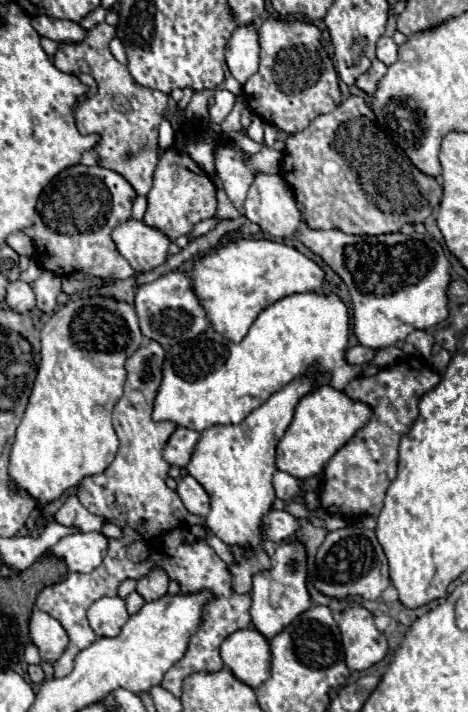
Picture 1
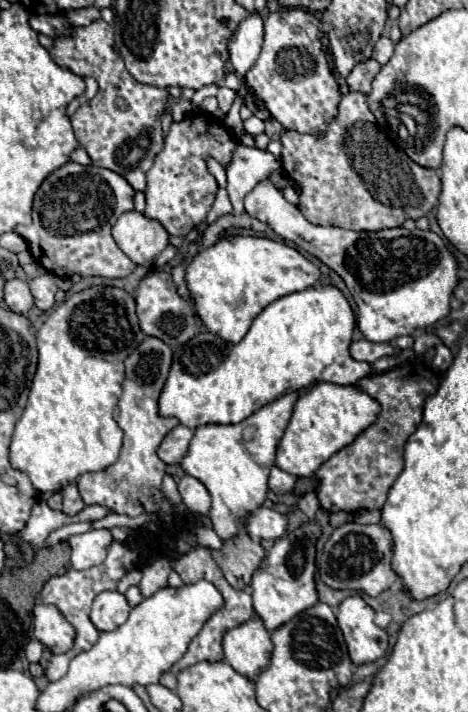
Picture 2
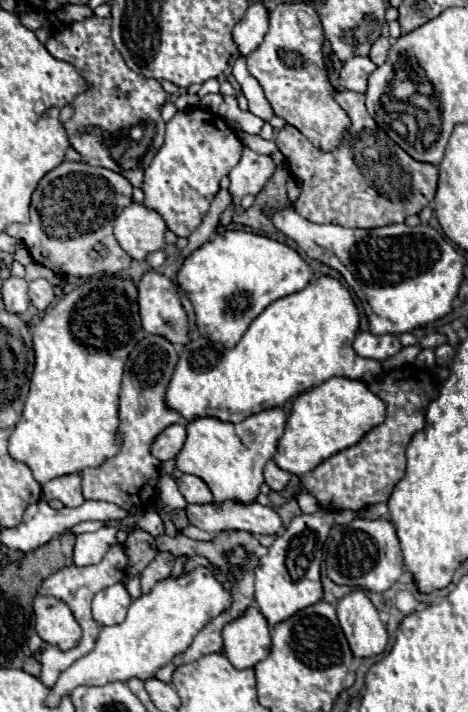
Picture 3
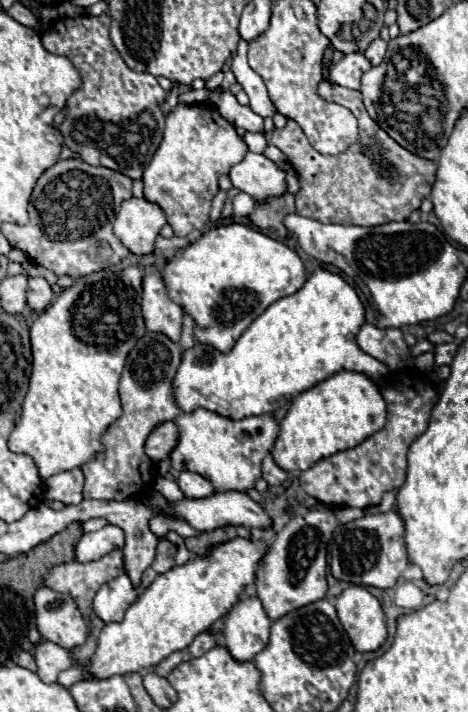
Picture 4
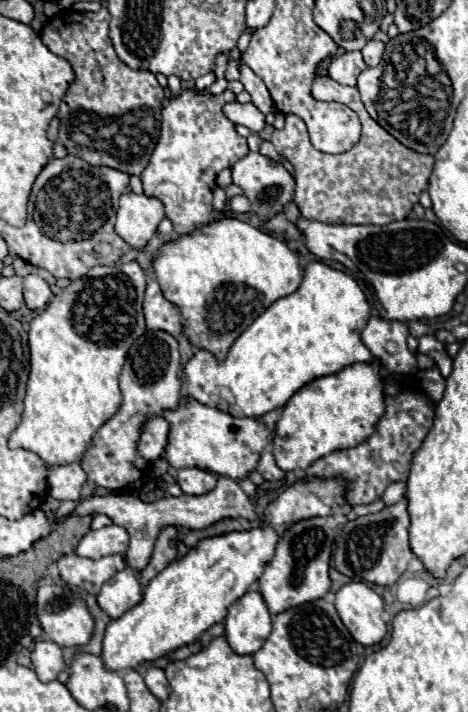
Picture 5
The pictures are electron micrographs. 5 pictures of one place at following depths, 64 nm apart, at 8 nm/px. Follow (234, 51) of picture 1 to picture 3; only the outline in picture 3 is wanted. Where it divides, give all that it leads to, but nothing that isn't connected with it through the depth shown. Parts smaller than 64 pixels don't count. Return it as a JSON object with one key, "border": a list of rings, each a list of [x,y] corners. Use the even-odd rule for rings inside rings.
{"border":[[[262,2],[250,4],[250,8],[246,10],[244,18],[236,24],[232,38],[238,46],[238,54],[240,58],[250,56],[264,40],[264,34],[268,30],[268,12],[264,8]]]}

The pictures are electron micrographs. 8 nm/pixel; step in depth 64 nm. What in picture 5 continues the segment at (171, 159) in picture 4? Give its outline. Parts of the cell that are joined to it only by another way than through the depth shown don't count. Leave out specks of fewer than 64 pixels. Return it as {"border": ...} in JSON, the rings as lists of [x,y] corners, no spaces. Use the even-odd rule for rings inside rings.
{"border":[[[184,90],[176,100],[170,100],[168,106],[162,108],[160,140],[140,178],[144,194],[158,198],[164,204],[166,218],[174,224],[178,236],[192,234],[196,228],[210,222],[216,174],[250,152],[246,138],[238,136],[234,124],[222,114],[222,104],[230,100],[236,100],[230,90],[220,96]]]}

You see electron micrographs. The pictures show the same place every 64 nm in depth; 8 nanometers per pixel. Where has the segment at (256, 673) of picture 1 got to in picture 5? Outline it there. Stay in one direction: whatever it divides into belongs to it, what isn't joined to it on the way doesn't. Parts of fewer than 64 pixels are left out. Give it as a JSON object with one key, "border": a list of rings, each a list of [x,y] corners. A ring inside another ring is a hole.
{"border":[[[250,590],[238,598],[224,618],[224,636],[234,652],[240,656],[250,656],[260,650],[260,644],[268,638],[272,630],[272,618],[260,596],[260,592]]]}

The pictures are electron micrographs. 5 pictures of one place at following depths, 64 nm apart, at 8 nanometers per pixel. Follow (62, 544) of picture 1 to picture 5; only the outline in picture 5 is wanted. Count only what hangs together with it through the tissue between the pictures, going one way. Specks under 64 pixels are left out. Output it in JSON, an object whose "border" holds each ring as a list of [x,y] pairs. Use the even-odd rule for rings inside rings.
{"border":[[[110,524],[100,530],[90,530],[78,544],[76,554],[82,558],[98,560],[108,554],[124,554],[128,548],[128,534],[122,526]]]}

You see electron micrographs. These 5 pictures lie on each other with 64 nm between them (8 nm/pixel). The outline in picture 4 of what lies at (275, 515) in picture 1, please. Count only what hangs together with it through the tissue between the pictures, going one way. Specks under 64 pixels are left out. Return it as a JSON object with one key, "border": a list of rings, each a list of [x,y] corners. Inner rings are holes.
{"border":[[[222,492],[222,494],[212,494],[210,498],[200,498],[200,500],[184,498],[180,504],[170,504],[170,506],[178,518],[184,518],[192,528],[200,532],[212,532],[224,526],[246,526],[246,528],[260,528],[260,530],[274,526],[266,510],[258,502],[254,502],[248,494],[242,494],[242,492]]]}

